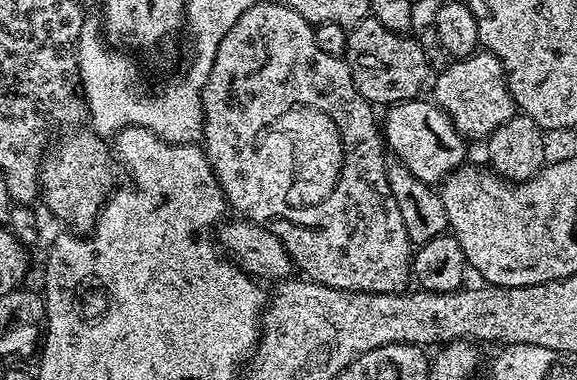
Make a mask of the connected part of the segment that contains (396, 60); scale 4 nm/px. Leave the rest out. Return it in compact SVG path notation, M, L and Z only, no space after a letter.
M372 16L349 30L344 59L357 91L377 108L414 101L424 86L426 89L431 78L427 56L423 56L420 41L409 34L396 34L383 28L383 24L379 24L379 20Z

